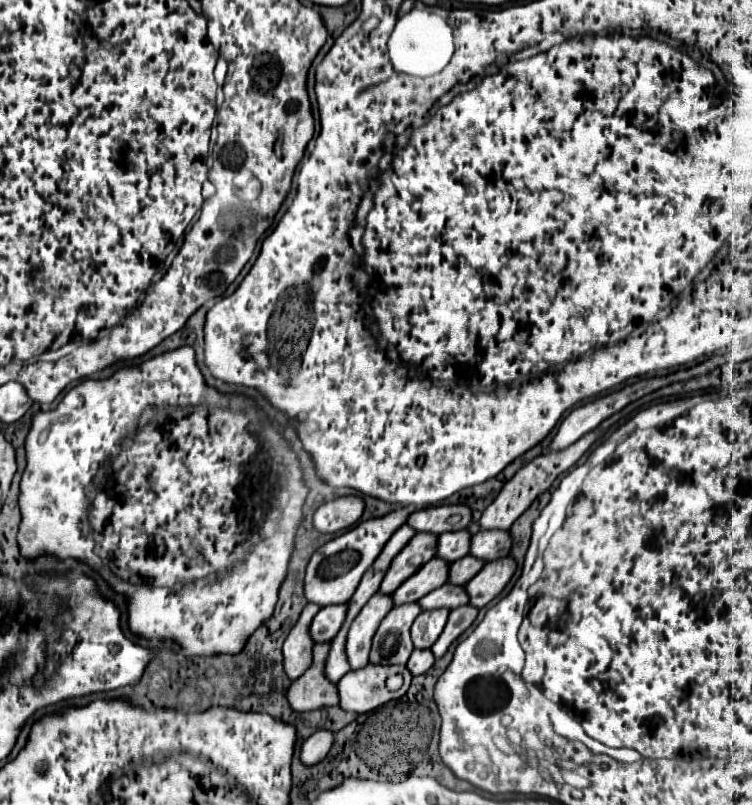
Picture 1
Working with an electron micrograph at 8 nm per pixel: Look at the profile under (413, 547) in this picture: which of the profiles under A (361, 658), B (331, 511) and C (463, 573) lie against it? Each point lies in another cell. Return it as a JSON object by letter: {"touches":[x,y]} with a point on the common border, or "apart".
{"A":{"touches":[385,593]},"B":"apart","C":"apart"}

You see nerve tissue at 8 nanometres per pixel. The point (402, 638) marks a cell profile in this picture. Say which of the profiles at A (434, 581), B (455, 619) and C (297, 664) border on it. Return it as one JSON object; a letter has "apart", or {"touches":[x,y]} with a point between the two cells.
{"A":{"touches":[406,603]},"B":"apart","C":"apart"}

